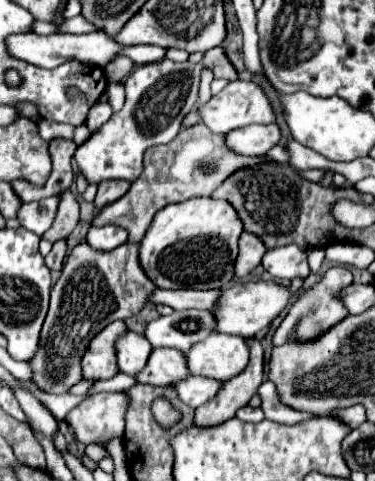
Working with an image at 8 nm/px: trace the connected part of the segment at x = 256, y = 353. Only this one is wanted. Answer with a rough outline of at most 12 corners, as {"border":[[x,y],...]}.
{"border":[[249,344],[247,368],[195,410],[197,426],[221,424],[247,406],[263,380],[263,348]]}

